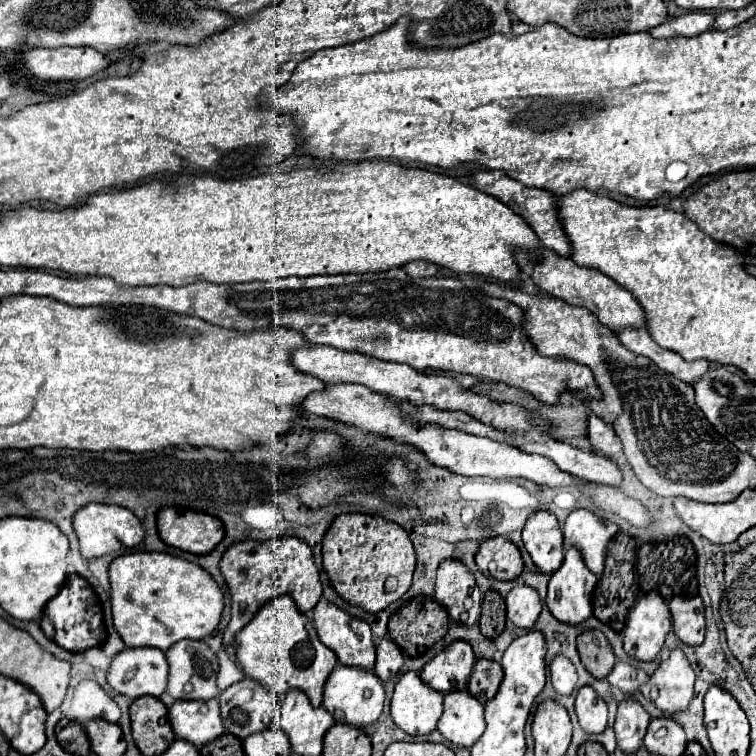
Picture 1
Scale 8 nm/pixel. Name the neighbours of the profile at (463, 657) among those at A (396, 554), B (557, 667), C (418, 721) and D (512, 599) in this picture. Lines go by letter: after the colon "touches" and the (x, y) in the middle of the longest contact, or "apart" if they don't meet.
A: apart
B: apart
C: touches (429, 685)
D: apart

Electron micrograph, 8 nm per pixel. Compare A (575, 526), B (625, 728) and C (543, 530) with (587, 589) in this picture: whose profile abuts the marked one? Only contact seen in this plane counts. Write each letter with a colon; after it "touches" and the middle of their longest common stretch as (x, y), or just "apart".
A: touches (583, 559)
B: apart
C: touches (561, 563)

